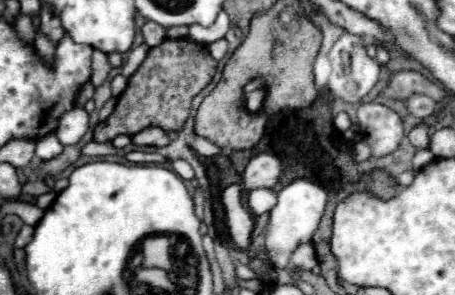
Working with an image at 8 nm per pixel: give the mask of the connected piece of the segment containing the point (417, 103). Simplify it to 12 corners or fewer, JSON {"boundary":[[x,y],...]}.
{"boundary":[[424,94],[406,98],[408,112],[426,118],[434,112],[434,100]]}

